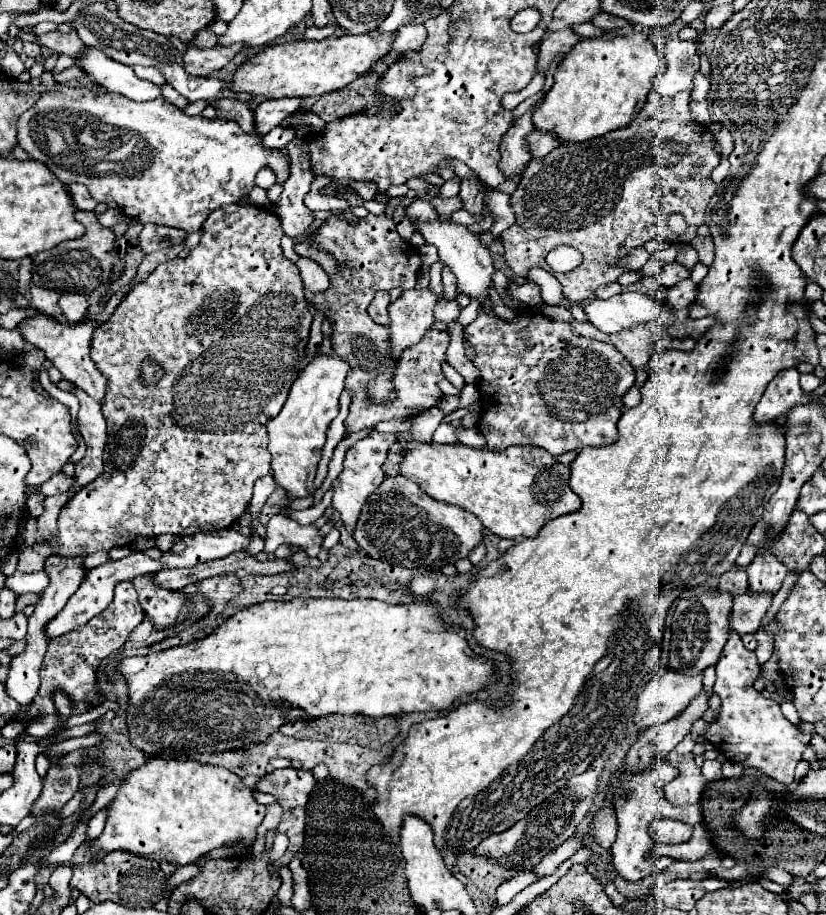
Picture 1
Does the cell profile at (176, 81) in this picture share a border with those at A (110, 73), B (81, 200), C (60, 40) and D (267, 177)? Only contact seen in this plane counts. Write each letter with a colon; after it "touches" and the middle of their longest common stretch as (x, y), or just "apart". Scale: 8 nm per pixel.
A: touches (110, 57)
B: apart
C: touches (81, 39)
D: apart

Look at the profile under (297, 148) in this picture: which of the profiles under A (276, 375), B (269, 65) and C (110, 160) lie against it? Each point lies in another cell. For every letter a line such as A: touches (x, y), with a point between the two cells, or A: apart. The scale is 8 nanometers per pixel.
A: touches (281, 223)
B: apart
C: touches (289, 165)

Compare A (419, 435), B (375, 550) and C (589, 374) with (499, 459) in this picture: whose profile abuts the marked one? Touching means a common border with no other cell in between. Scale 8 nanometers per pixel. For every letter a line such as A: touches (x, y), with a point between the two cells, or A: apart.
A: touches (417, 443)
B: touches (442, 501)
C: touches (523, 445)

